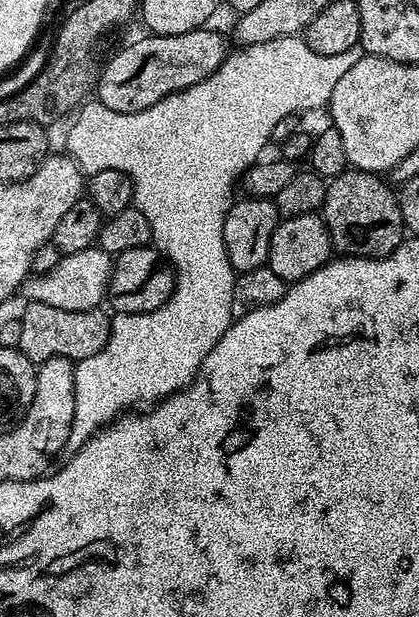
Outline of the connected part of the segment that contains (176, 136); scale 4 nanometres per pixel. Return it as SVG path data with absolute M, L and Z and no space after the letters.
M299 36L273 38L273 42L257 42L248 48L236 47L228 55L227 59L221 62L221 66L217 66L217 70L213 70L213 74L209 74L209 78L205 78L185 90L169 94L165 98L161 98L161 102L153 102L153 106L149 106L145 110L118 112L117 110L109 110L109 106L98 102L87 102L74 113L73 119L75 121L72 122L71 129L67 132L66 155L75 160L79 169L85 174L100 172L101 170L117 170L125 173L130 178L133 194L135 195L134 207L139 208L141 214L145 214L145 219L149 221L149 230L151 231L154 247L158 248L160 253L167 257L168 262L175 269L175 289L171 297L157 310L142 312L141 314L129 314L128 316L122 314L112 315L109 342L105 342L105 346L101 350L97 350L97 354L93 354L89 358L80 360L75 364L75 417L71 423L71 433L67 439L68 449L79 448L89 437L94 436L99 429L106 428L112 420L119 419L128 410L135 410L140 406L154 406L160 400L164 400L167 396L172 396L174 392L179 392L190 384L191 379L197 374L201 362L205 362L205 354L209 354L209 350L213 350L213 346L217 346L221 334L225 334L225 330L231 327L233 323L235 277L237 273L234 266L229 262L229 254L225 250L225 242L223 241L225 218L233 203L231 187L234 184L236 187L240 177L250 169L247 167L262 154L263 147L269 144L273 134L273 126L277 126L277 122L281 122L281 118L286 116L299 116L304 114L303 112L311 112L314 108L321 107L322 104L323 107L330 105L331 95L337 86L337 78L341 78L348 72L364 54L363 49L358 46L345 50L341 54L317 54L317 50L313 50L307 45L306 39Z

